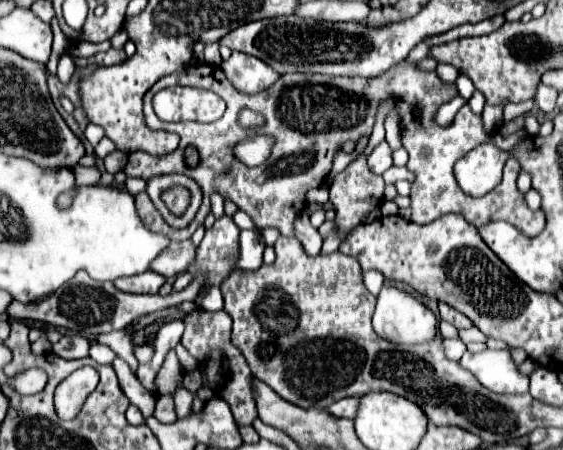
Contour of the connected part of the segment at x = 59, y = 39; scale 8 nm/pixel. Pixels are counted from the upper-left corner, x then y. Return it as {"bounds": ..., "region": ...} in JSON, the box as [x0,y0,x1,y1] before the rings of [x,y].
{"bounds":[47,20,71,74],"region":[[[57,20],[51,22],[51,28],[53,28],[53,52],[51,52],[51,58],[49,58],[49,62],[47,62],[47,70],[49,70],[51,74],[55,74],[57,62],[59,62],[59,58],[61,58],[61,54],[69,48],[71,42],[69,42],[67,36],[61,32]]]}

